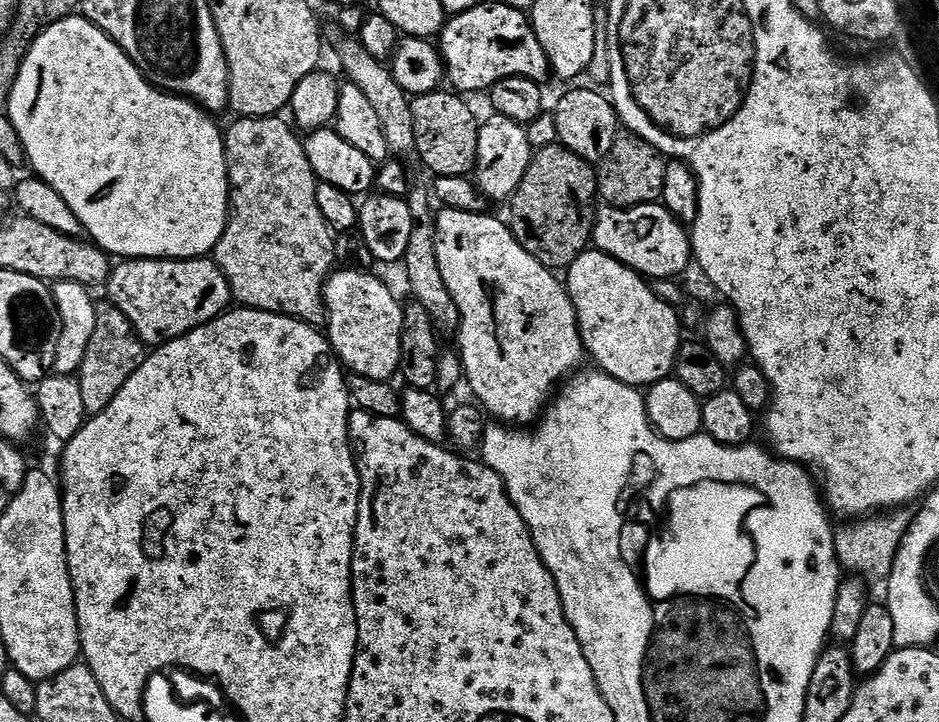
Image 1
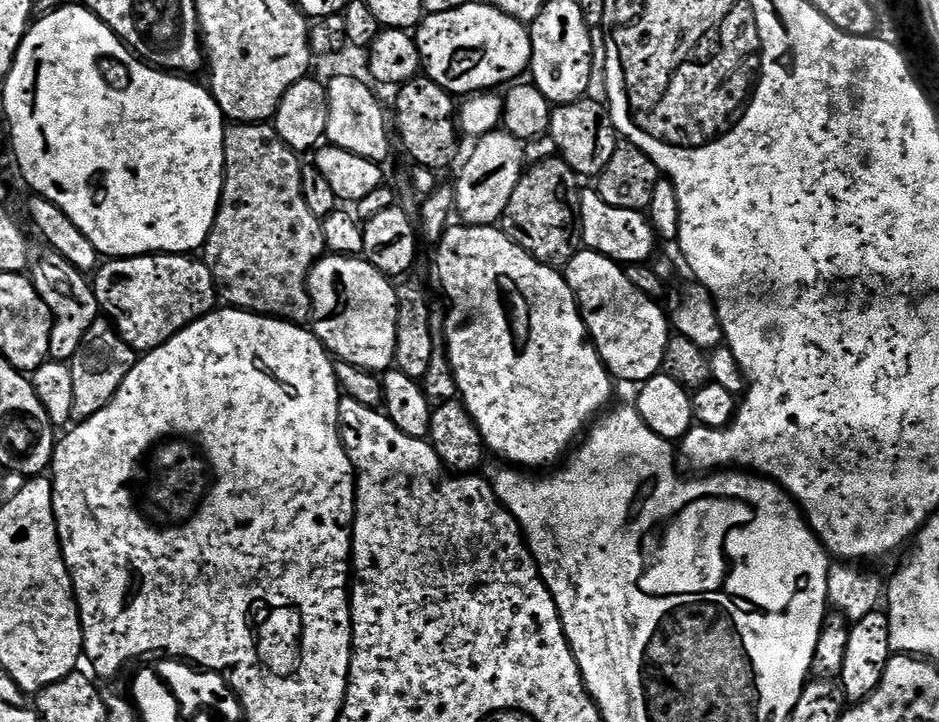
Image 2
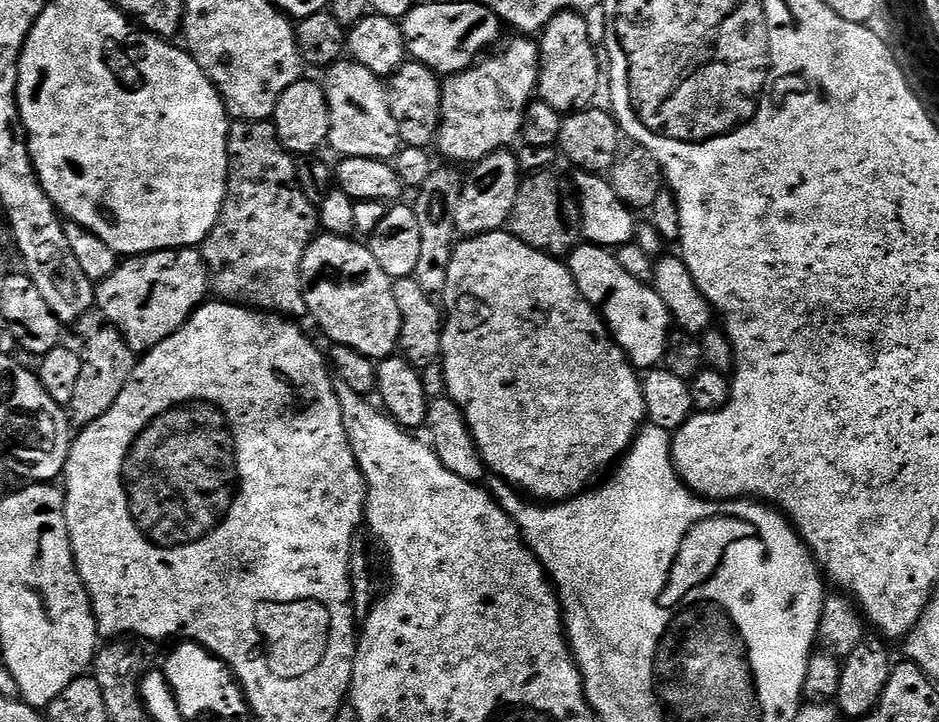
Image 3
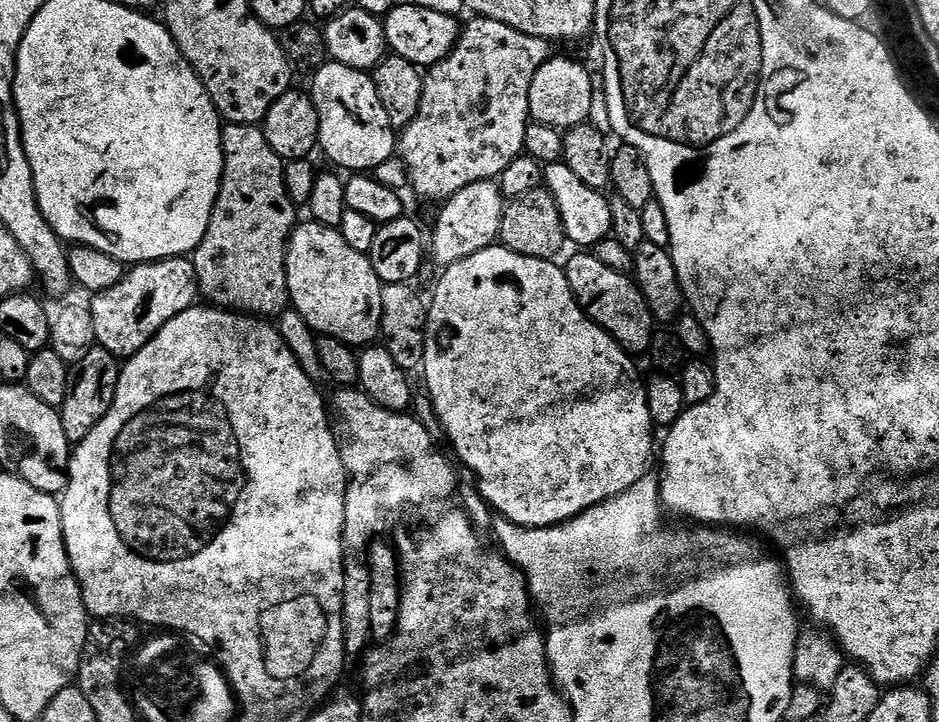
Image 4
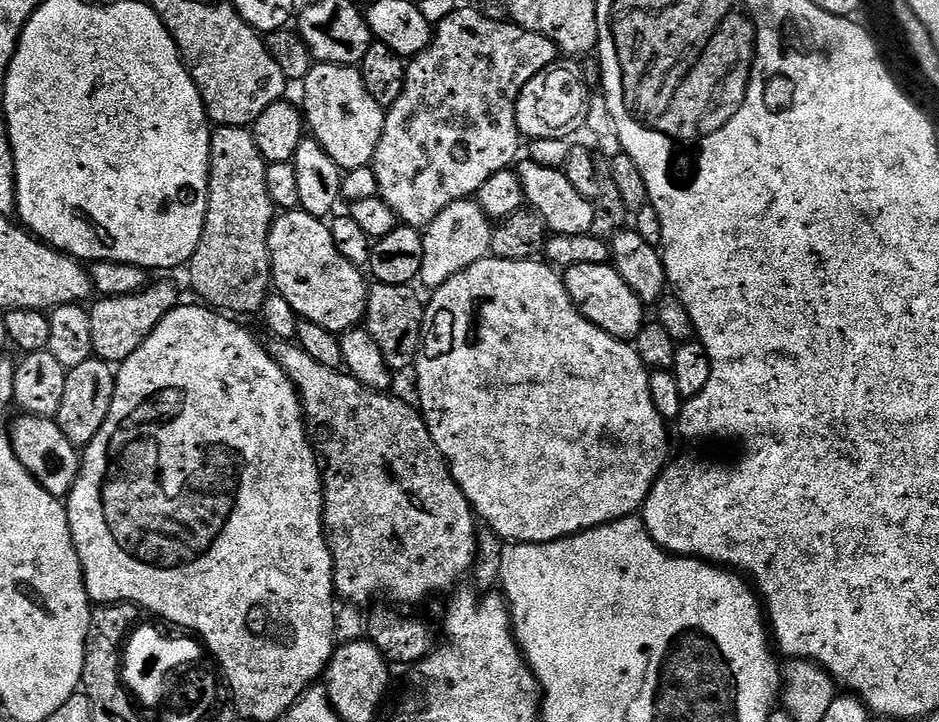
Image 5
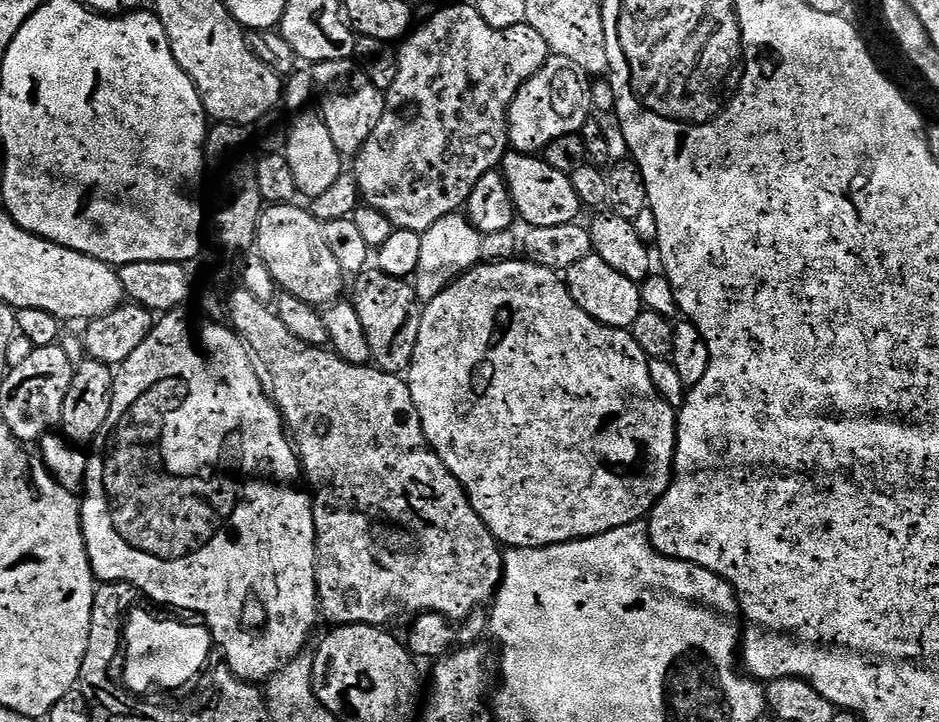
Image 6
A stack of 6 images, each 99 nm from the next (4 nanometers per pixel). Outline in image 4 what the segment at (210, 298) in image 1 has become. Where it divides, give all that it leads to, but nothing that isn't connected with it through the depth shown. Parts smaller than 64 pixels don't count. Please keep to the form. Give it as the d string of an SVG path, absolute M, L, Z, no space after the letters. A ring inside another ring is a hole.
M188 258L153 260L137 264L120 281L93 295L90 309L93 328L101 349L117 358L131 358L141 352L178 314L193 307L193 261Z

